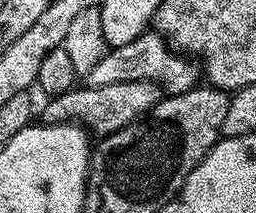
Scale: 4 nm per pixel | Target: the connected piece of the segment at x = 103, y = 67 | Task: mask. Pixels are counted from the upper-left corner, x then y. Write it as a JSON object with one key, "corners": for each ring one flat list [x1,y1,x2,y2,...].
{"corners":[[146,31,138,35,138,39,130,39,130,43,122,43,122,47,111,47,102,59,98,59,91,71,86,74,87,84,109,85,123,81,153,81,162,87,168,95,185,93,197,88,196,69,187,56,178,55,177,50,161,34]]}

